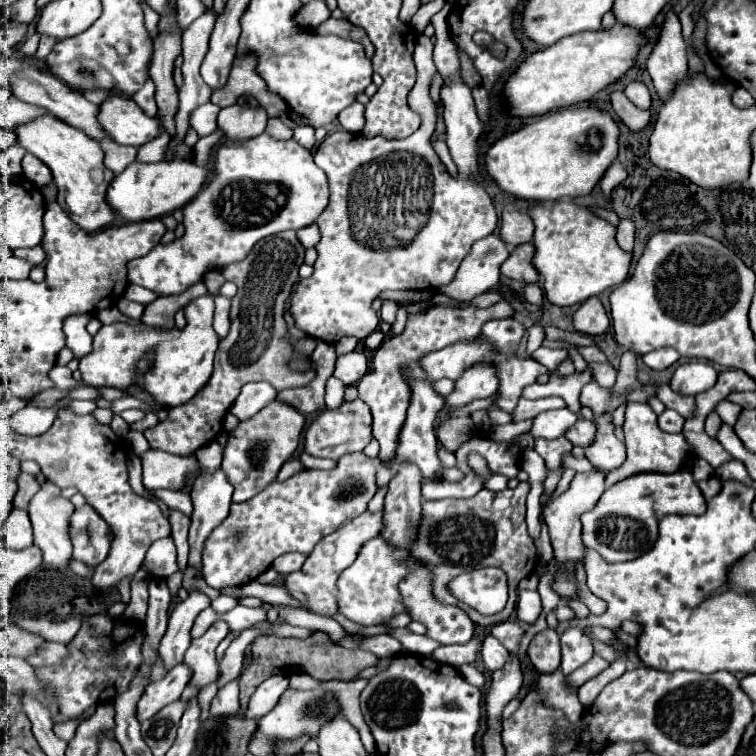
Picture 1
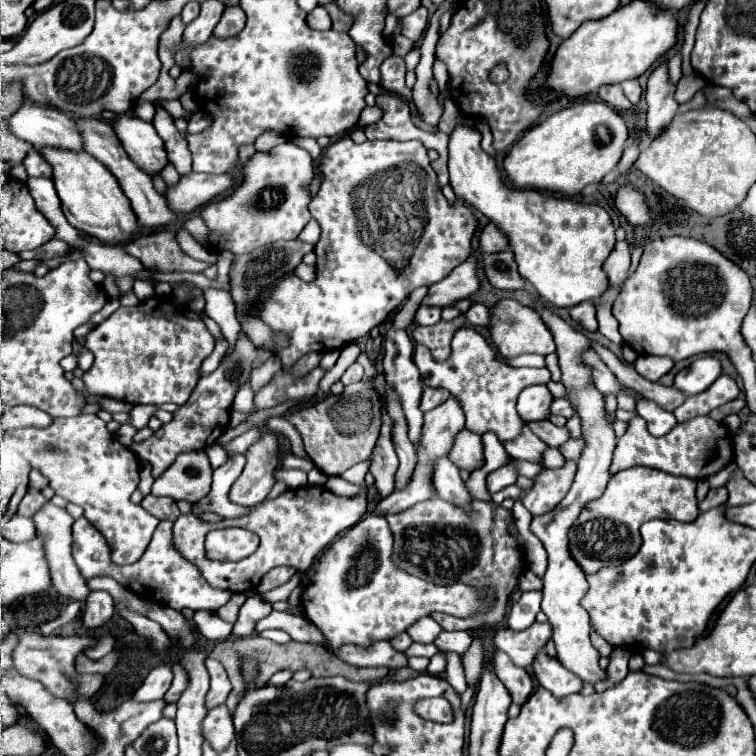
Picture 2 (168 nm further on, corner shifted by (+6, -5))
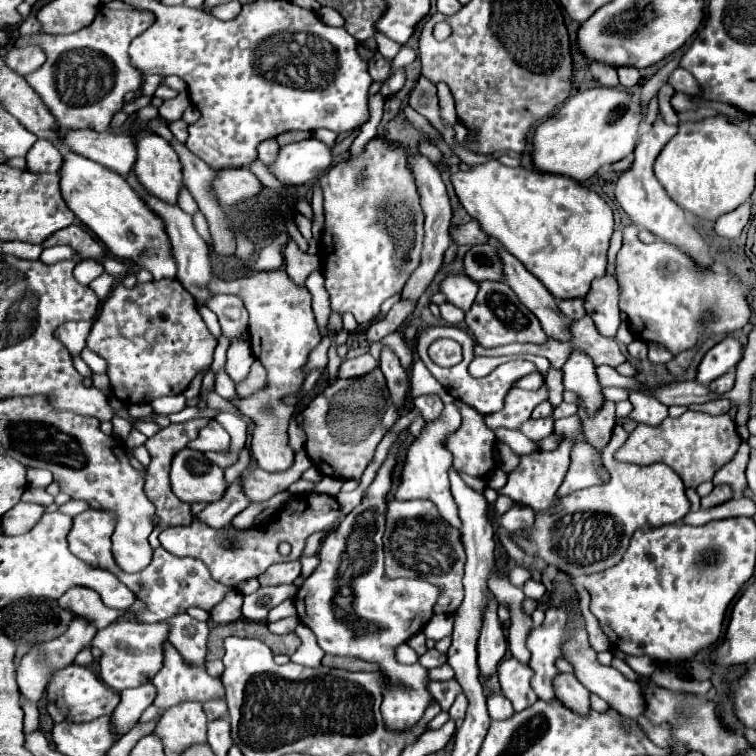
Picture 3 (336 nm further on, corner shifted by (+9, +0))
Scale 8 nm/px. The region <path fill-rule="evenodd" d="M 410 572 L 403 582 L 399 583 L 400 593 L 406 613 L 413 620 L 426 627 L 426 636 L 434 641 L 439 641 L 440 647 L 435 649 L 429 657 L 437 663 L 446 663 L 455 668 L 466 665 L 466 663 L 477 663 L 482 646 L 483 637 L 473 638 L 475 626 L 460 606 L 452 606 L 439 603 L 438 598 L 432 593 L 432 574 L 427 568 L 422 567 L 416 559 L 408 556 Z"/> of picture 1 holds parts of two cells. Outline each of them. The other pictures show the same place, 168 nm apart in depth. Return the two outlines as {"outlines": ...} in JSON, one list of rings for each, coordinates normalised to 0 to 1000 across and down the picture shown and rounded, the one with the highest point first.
{"outlines":[[[[540,735],[540,749],[542,757],[533,770],[528,771],[529,784],[533,791],[533,800],[537,811],[546,820],[563,829],[563,841],[574,848],[581,848],[582,853],[614,852],[619,851],[627,839],[628,828],[608,802],[598,802],[581,798],[579,791],[573,790],[571,784],[571,759],[565,751],[558,750],[550,739]]],[[[639,843],[624,844],[619,851],[582,853],[567,869],[578,877],[590,877],[602,884],[616,877],[631,877]]]]}

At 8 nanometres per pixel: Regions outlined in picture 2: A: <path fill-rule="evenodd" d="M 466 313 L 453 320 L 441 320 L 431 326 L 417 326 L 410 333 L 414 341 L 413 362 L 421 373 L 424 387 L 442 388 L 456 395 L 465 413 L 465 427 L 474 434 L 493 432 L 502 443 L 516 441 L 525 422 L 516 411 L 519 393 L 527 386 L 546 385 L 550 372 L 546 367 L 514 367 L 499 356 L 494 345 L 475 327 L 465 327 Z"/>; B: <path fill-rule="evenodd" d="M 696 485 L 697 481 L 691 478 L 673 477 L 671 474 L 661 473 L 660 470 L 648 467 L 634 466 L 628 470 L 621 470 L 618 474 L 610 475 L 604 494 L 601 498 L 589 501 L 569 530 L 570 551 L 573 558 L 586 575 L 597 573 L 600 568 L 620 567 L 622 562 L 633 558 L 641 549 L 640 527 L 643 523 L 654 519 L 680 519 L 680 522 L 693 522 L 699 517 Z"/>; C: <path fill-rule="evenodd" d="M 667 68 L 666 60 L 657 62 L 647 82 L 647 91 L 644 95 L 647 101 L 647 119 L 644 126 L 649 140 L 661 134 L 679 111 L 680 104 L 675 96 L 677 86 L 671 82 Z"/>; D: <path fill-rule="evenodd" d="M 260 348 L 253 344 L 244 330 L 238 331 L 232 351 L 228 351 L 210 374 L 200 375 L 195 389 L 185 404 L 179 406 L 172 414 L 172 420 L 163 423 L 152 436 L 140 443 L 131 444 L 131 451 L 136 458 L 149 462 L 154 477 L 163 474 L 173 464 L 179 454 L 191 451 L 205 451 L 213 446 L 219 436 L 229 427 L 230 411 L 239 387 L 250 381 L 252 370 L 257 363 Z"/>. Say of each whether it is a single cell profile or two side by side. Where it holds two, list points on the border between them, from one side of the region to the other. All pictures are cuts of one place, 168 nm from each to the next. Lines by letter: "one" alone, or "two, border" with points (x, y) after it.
A: two, border (464, 327), (452, 336), (450, 351), (442, 360), (437, 360), (423, 344), (414, 345)
B: one
C: one
D: one

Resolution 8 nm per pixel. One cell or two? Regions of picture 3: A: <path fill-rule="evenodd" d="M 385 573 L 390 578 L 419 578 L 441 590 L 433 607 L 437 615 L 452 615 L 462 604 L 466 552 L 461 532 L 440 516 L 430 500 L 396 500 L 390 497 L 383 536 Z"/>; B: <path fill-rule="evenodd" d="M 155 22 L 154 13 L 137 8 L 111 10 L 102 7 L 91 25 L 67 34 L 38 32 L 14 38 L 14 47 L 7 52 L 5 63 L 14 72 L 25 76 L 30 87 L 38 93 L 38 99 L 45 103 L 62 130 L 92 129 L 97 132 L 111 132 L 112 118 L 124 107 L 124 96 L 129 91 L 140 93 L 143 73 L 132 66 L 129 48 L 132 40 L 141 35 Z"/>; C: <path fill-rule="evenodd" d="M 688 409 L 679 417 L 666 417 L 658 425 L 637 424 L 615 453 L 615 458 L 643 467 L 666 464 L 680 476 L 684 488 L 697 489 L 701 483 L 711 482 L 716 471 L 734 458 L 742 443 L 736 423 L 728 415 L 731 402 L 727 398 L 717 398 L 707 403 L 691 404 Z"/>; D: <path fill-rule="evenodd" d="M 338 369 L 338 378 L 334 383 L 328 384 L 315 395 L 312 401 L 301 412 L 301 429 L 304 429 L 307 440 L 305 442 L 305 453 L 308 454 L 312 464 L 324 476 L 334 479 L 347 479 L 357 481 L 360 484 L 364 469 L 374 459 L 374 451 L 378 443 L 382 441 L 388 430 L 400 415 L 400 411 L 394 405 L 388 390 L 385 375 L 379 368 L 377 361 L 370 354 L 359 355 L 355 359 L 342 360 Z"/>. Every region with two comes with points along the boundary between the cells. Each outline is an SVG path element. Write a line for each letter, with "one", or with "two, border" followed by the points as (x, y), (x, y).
A: one
B: two, border (14, 45), (22, 47), (34, 43), (45, 55), (43, 63), (25, 76)
C: two, border (689, 410), (703, 411), (715, 415), (727, 414)
D: two, border (378, 368), (375, 367), (359, 376), (338, 378)

